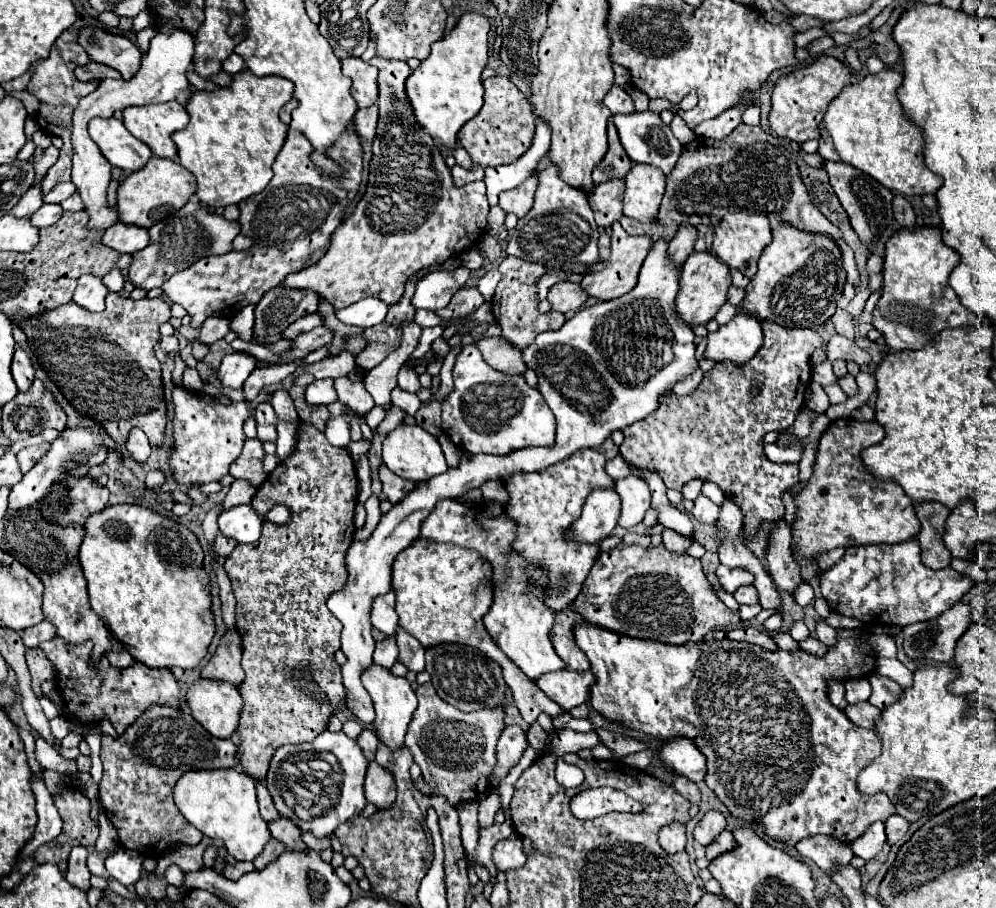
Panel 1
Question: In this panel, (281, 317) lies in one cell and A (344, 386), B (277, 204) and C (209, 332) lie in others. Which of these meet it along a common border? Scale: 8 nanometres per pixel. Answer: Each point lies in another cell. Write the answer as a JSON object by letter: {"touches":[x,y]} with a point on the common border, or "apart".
{"A":"apart","B":{"touches":[267,292]},"C":"apart"}

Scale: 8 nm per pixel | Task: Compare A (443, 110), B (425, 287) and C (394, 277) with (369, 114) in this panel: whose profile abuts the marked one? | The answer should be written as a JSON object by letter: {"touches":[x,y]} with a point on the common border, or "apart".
{"A":"apart","B":"apart","C":{"touches":[377,121]}}

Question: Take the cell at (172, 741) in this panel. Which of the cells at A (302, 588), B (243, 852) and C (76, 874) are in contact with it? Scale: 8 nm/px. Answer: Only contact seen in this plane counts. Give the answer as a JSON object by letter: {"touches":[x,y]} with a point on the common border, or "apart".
{"A":{"touches":[236,753]},"B":{"touches":[179,808]},"C":"apart"}

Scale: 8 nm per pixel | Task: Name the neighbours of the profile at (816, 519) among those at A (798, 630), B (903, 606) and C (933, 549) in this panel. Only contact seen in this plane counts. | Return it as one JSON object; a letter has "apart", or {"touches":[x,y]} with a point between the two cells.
{"A":"apart","B":{"touches":[881,543]},"C":{"touches":[917,518]}}

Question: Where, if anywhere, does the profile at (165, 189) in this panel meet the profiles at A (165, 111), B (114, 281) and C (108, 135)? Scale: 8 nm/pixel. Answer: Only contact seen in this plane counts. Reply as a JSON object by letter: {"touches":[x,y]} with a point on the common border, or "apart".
{"A":{"touches":[162,157]},"B":"apart","C":{"touches":[141,168]}}

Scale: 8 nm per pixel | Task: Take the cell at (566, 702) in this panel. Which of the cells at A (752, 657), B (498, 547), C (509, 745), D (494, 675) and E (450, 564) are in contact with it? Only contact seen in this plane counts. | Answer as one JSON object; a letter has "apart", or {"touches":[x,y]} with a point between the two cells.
{"A":{"touches":[592,683]},"B":{"touches":[549,671]},"C":"apart","D":"apart","E":{"touches":[548,697]}}

